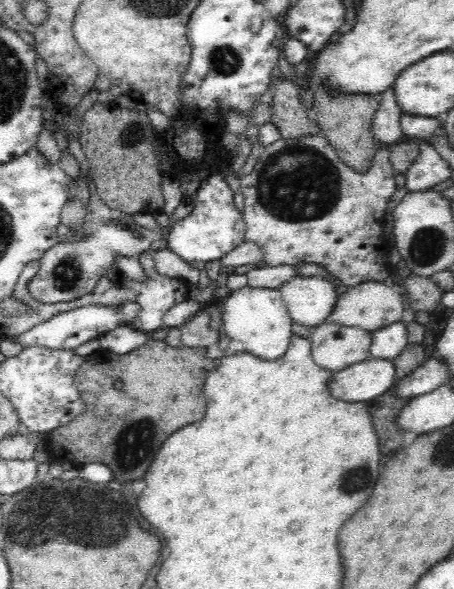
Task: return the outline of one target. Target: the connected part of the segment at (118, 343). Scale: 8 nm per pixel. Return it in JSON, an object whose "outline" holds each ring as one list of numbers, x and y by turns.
{"outline":[[130,326,117,327,98,338,102,352,119,353,119,355,131,353,133,349,147,345,147,341,150,340,150,334,133,330]]}

